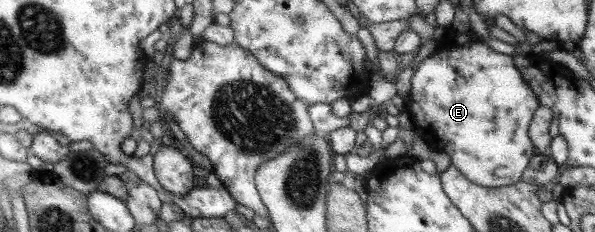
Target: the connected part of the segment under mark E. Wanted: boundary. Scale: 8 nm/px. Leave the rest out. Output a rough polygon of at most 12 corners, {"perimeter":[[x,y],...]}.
{"perimeter":[[437,50],[400,104],[472,183],[521,182],[541,104],[513,56]]}

